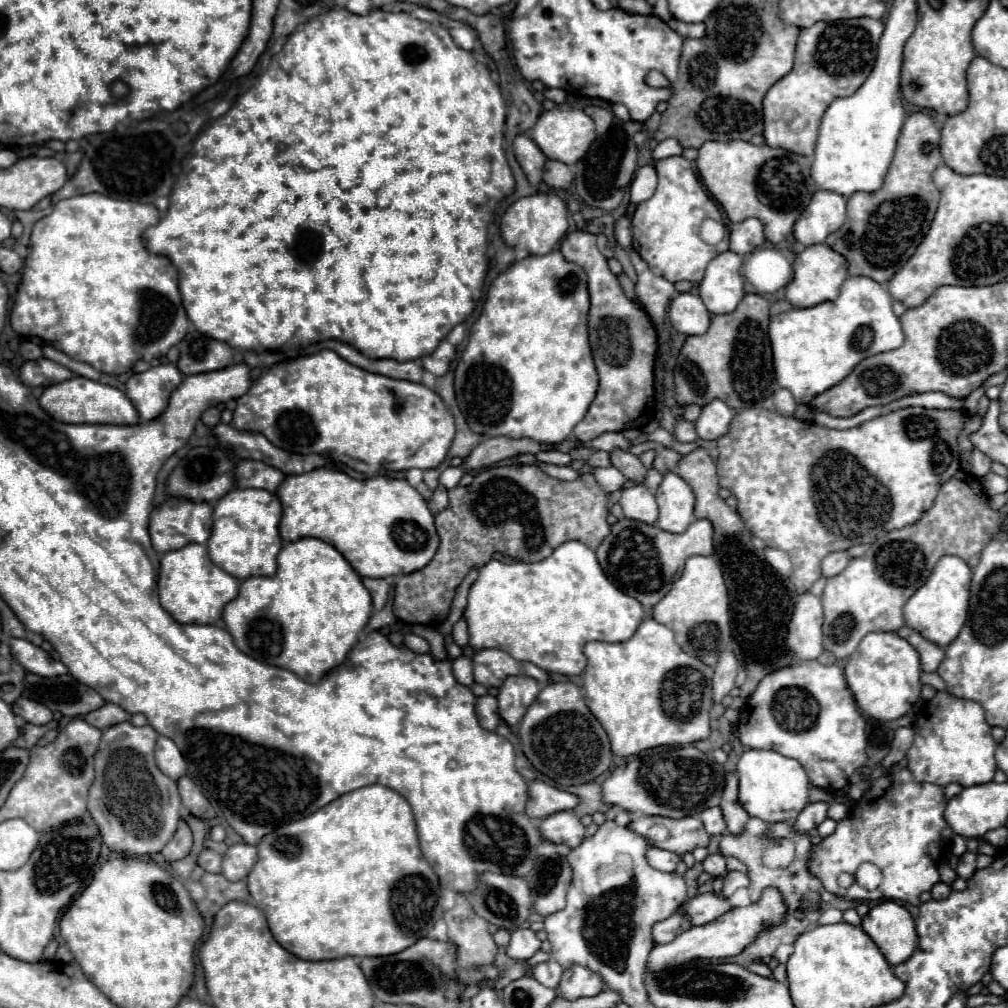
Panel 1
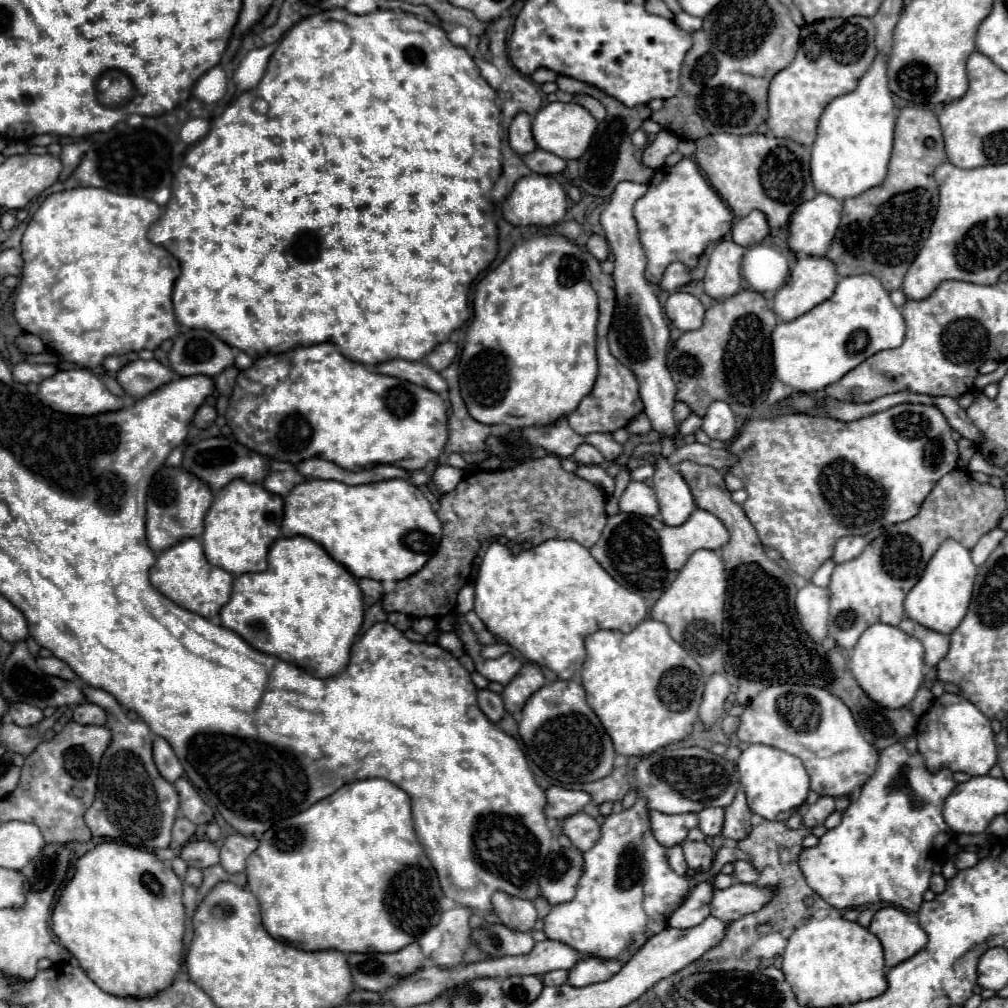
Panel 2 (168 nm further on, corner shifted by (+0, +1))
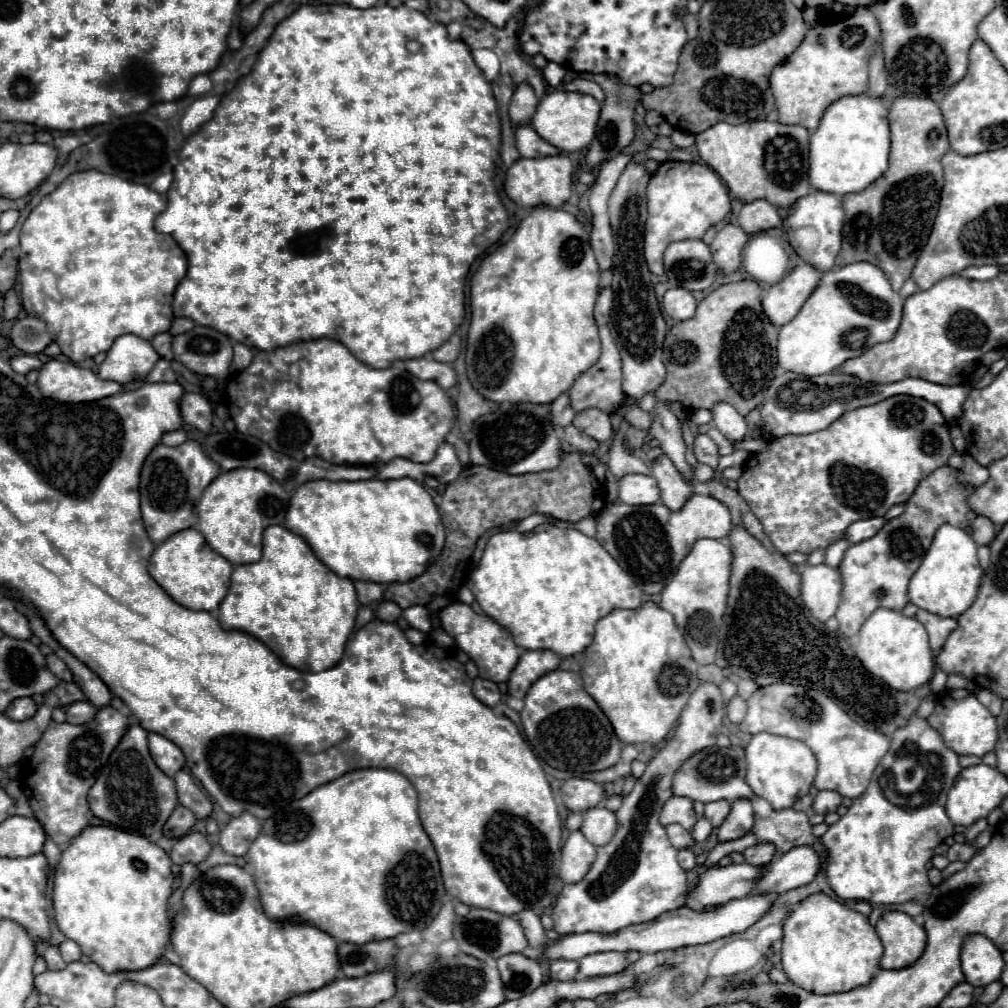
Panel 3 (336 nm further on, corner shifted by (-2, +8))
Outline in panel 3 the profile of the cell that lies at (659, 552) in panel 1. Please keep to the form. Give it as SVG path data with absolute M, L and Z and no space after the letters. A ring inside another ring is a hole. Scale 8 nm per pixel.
M693 495L687 507L673 513L661 503L631 507L625 503L605 505L597 521L597 541L609 551L609 555L643 587L647 595L659 593L677 573L679 563L689 553L697 539L711 537L723 539L731 531L729 509L711 495Z

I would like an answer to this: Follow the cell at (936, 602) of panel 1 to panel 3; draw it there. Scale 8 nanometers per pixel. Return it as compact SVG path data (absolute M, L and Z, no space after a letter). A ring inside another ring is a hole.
M943 525L935 533L935 539L915 575L909 581L909 601L919 609L925 609L943 617L959 617L975 601L983 569L977 561L977 543L963 529Z

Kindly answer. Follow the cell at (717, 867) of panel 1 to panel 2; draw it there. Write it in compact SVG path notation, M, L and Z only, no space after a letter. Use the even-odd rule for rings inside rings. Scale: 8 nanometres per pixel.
M683 840L679 844L683 848L683 854L685 854L685 860L691 868L695 870L709 870L711 868L711 862L713 862L713 850L705 844L705 842L691 842L691 840Z

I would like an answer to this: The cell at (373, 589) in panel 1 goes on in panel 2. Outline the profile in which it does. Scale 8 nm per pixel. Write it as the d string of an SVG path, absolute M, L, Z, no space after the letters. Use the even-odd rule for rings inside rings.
M363 578L363 580L359 580L359 588L361 588L361 592L363 592L363 602L365 602L365 606L377 604L377 602L381 600L381 596L383 596L383 586L381 586L381 582L377 582L377 580Z

